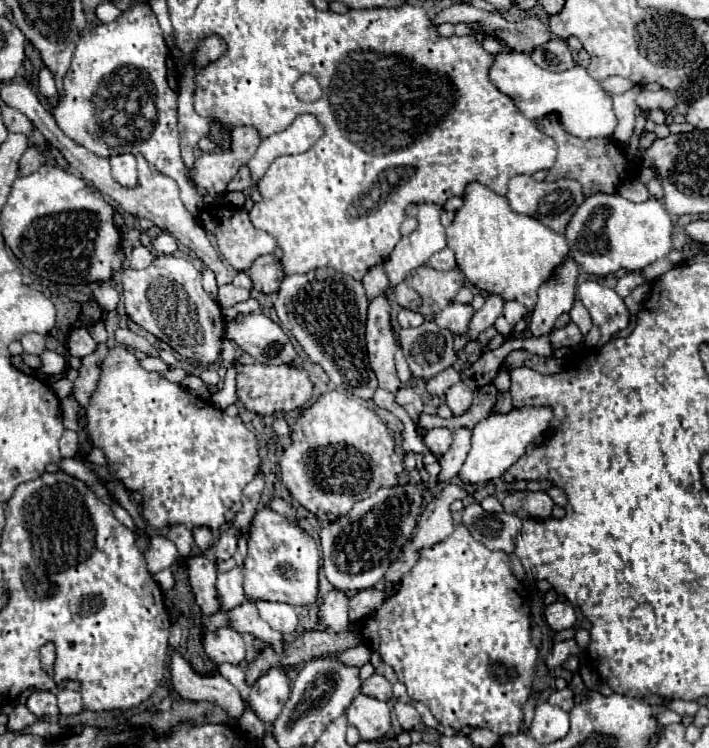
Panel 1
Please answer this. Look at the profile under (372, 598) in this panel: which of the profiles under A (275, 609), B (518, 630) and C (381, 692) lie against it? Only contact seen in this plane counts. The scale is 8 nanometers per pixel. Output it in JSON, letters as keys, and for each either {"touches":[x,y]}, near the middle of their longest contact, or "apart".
{"A":"apart","B":{"touches":[373,612]},"C":"apart"}

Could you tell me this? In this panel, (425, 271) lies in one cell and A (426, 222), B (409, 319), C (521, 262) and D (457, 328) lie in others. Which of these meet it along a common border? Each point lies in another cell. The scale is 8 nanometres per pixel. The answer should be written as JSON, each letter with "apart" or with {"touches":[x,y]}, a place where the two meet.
{"A":{"touches":[408,273]},"B":{"touches":[414,311]},"C":{"touches":[462,274]},"D":{"touches":[443,308]}}

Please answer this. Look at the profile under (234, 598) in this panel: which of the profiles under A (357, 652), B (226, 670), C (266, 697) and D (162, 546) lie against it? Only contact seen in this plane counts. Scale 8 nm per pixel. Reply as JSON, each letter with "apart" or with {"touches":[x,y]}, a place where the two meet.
{"A":"apart","B":"apart","C":"apart","D":"apart"}

